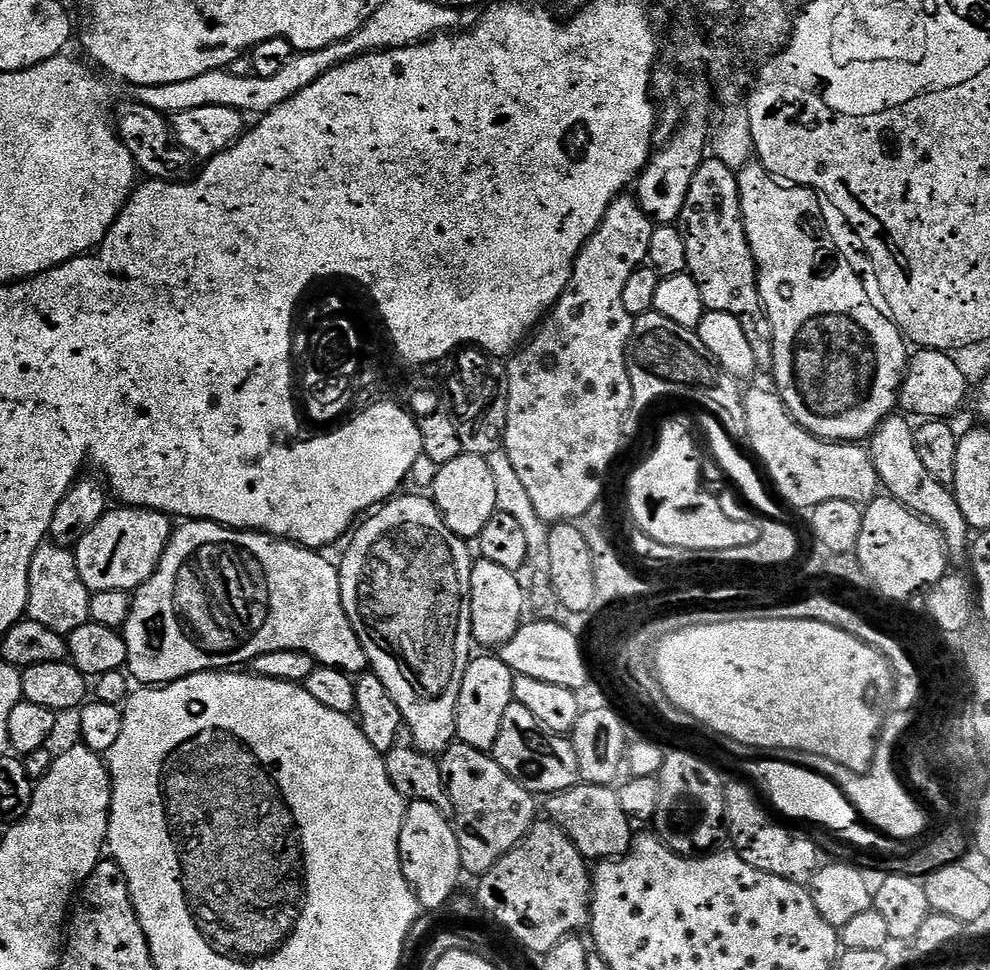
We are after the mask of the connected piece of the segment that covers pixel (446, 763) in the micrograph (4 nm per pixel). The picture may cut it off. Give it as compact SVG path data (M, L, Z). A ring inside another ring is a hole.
M456 742L447 748L442 753L440 769L444 771L444 780L448 784L462 869L465 873L488 872L537 823L537 797L510 778L510 774L506 774L487 751L468 744Z

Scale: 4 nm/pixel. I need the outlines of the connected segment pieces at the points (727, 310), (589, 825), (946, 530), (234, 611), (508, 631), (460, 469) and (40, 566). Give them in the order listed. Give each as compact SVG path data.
M705 158L698 166L698 174L694 174L694 182L690 182L690 194L686 194L686 206L679 223L686 242L687 273L696 279L702 290L705 309L738 318L750 341L757 369L771 369L772 327L760 297L756 259L746 238L737 173L715 158Z
M579 783L565 792L554 792L547 797L548 816L574 842L585 861L599 862L619 858L628 853L634 839L633 821L622 810L618 791L607 784Z
M893 414L876 428L870 438L868 449L878 470L880 483L889 495L906 505L911 512L931 520L944 533L944 542L953 559L962 555L965 557L972 529L958 507L955 493L947 485L935 481L919 460L918 452L914 450L914 428L907 422L910 423L903 415Z
M190 520L180 525L173 531L170 542L154 570L154 574L146 583L135 589L132 596L130 614L126 618L122 629L122 635L126 642L126 654L128 663L126 672L129 672L140 686L159 686L173 684L187 676L193 676L199 672L215 672L217 670L232 670L237 666L247 665L254 658L262 654L274 654L278 650L298 650L310 654L316 659L317 665L326 668L337 668L349 674L360 674L369 667L366 658L366 650L354 634L354 626L342 606L342 590L340 589L340 569L335 563L324 557L319 551L310 548L301 548L299 544L291 540L281 540L263 532L251 530L237 530L226 528L222 524L216 524L213 520Z
M480 558L472 565L470 574L470 614L472 638L484 650L499 650L514 638L524 615L524 588L517 573L505 570L495 562Z
M462 455L454 458L454 462L446 462L435 469L436 477L432 480L431 499L442 514L446 526L455 536L468 542L479 537L482 526L490 522L496 513L496 495L494 494L494 474L490 474L490 466L483 456Z
M46 540L40 544L31 560L26 581L27 619L50 626L55 633L67 636L89 623L91 592L78 574L75 553L65 545Z

